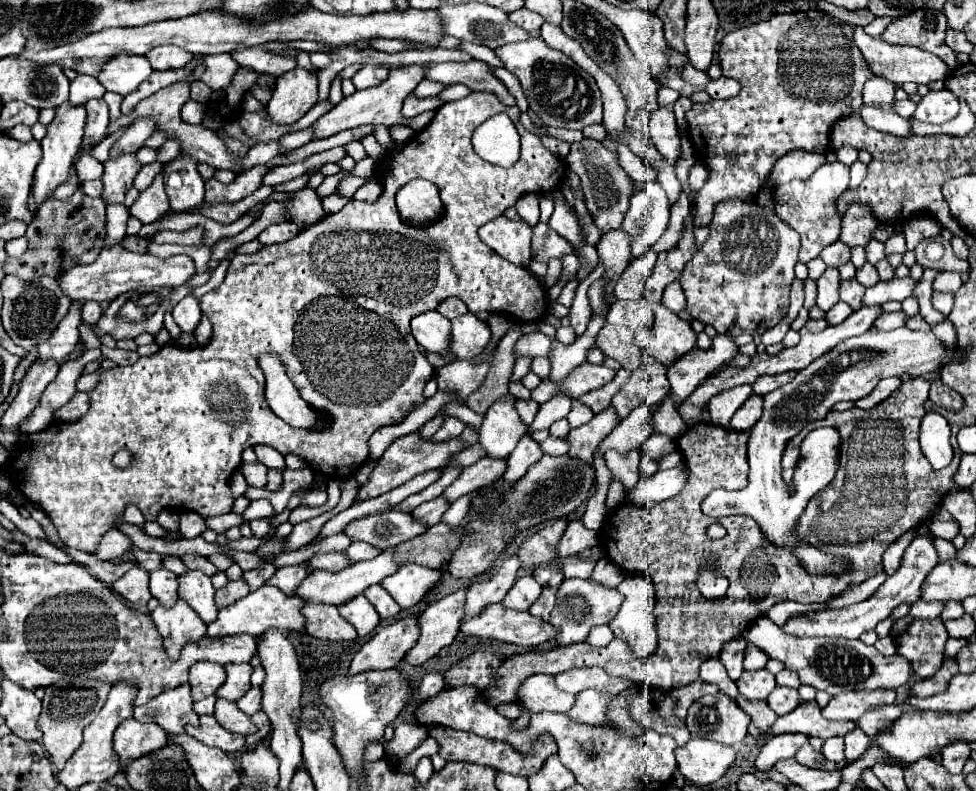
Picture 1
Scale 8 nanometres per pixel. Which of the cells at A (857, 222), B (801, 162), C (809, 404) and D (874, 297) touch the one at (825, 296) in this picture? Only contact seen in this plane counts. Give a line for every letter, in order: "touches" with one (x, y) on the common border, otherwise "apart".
A: apart
B: apart
C: apart
D: apart

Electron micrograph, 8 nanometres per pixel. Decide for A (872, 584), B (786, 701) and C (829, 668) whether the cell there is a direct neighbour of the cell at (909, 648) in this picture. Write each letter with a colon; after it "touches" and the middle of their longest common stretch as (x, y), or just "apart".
A: apart
B: apart
C: touches (907, 660)

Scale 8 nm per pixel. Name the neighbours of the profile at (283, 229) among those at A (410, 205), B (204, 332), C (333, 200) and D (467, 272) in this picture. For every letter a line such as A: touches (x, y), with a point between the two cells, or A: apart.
A: apart
B: apart
C: apart
D: touches (282, 242)

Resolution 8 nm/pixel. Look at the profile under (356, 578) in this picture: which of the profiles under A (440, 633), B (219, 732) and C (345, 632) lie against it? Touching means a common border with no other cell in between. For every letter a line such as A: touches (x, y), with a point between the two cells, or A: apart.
A: apart
B: apart
C: touches (319, 601)

